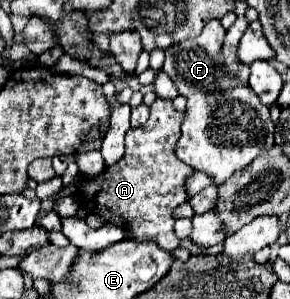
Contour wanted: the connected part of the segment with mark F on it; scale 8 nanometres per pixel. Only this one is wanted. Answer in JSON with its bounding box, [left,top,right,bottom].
[162,20,274,186]

